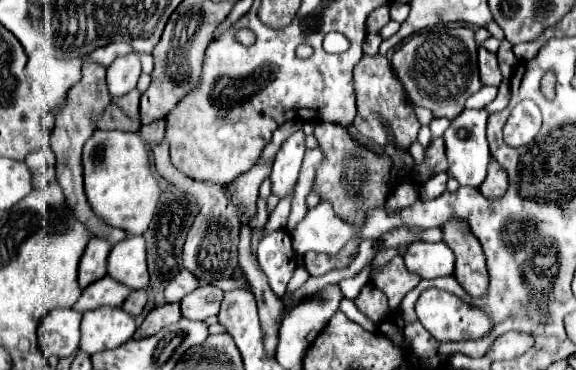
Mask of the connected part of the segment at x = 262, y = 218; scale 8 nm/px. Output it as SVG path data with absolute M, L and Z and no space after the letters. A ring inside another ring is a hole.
M258 199L258 215L252 219L252 229L258 229L258 227L264 227L266 223L268 223L268 217L270 217L270 213L268 213L268 203L266 203L266 199Z

